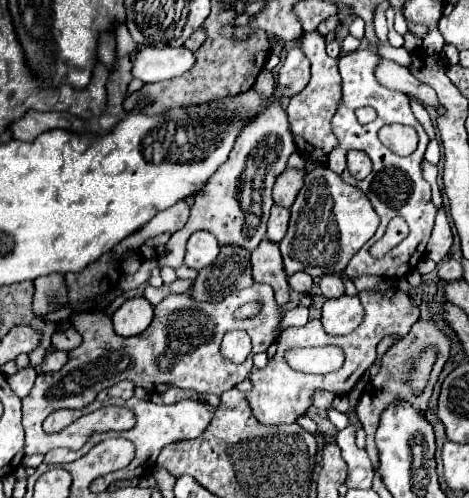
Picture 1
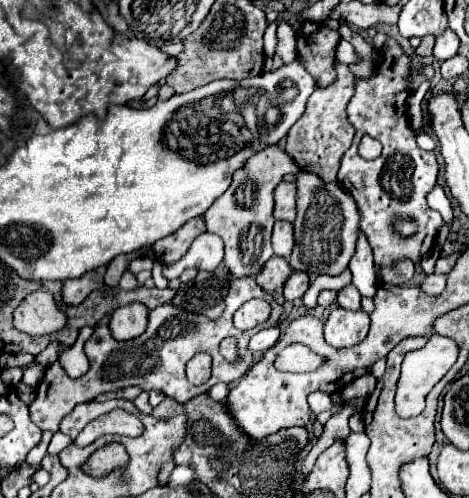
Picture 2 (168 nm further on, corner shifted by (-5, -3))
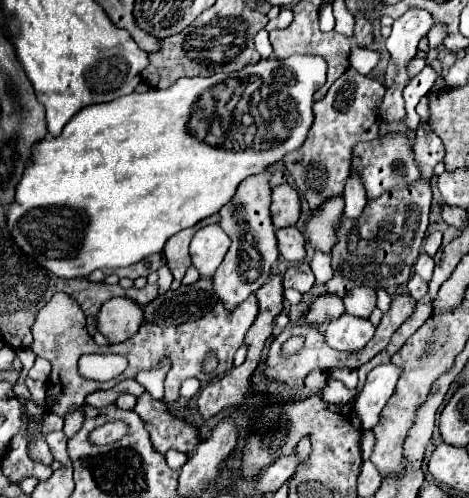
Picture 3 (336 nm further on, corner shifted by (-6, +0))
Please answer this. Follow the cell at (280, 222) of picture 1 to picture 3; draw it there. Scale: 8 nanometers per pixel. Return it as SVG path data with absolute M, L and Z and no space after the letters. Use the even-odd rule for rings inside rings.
M295 226L277 230L277 242L279 242L279 252L285 260L303 262L303 258L305 258L305 236Z

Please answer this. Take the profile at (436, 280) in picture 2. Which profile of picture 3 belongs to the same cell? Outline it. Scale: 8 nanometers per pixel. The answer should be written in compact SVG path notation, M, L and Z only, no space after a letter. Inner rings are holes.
M413 274L413 276L411 276L411 280L407 282L407 292L411 292L411 296L413 296L413 298L421 300L421 298L427 294L427 282L425 282L425 280L421 280L417 274Z

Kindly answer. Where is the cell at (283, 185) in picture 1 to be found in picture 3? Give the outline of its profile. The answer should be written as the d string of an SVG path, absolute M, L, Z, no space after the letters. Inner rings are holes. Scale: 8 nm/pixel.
M289 184L275 186L271 200L273 200L271 202L271 218L273 218L273 226L277 230L293 226L299 220L301 200L293 186L289 186Z

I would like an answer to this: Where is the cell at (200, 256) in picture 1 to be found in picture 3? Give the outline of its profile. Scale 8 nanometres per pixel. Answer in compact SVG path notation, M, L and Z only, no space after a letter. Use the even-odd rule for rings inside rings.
M219 224L203 226L191 240L191 260L203 278L211 278L231 246L231 238Z

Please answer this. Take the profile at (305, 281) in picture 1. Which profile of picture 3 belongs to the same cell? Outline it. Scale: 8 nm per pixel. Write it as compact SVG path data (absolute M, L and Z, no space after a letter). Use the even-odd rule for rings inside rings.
M307 262L293 264L283 274L283 286L285 288L295 288L301 294L309 292L311 286L313 286L313 282L315 282L315 276L313 276L313 270L311 270L311 266Z

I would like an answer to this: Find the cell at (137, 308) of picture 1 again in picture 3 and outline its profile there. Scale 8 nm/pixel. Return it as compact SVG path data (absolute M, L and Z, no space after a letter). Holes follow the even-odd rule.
M111 298L101 306L95 320L97 330L111 344L119 344L139 330L143 324L143 310L129 298Z

